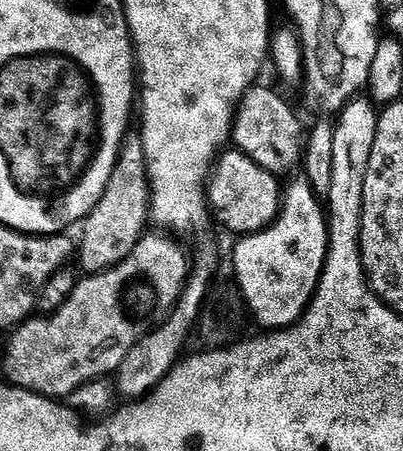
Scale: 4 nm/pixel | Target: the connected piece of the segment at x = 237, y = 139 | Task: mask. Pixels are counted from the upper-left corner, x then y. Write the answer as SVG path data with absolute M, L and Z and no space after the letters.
M254 86L249 89L237 105L237 115L233 117L232 143L236 151L247 154L263 170L284 178L288 172L302 167L307 145L307 128L301 125L297 112L273 88Z

